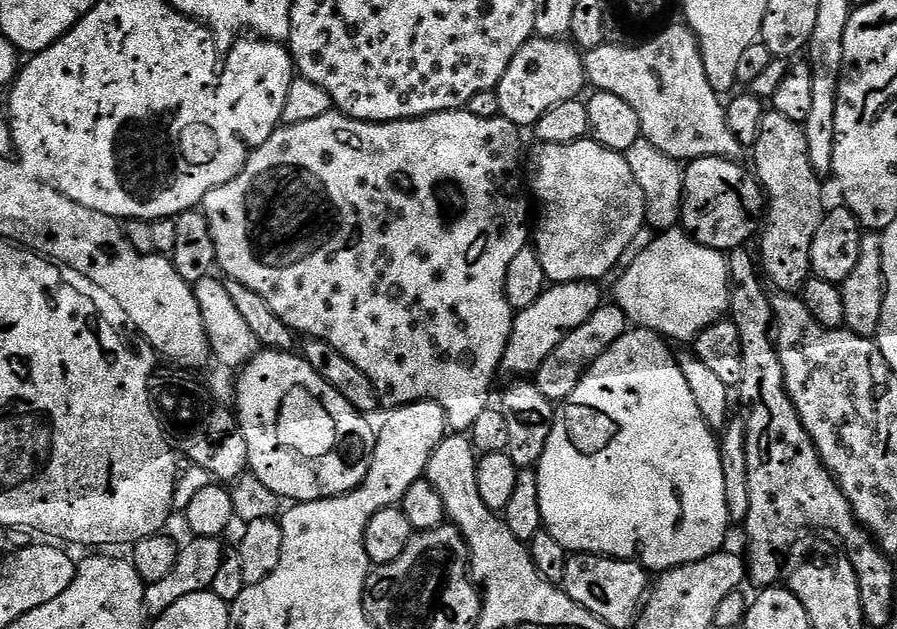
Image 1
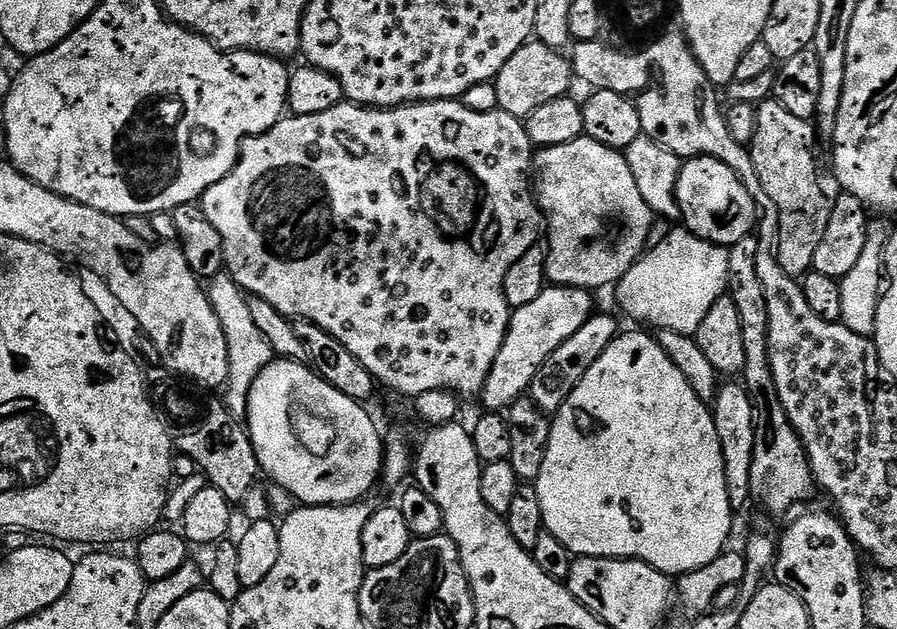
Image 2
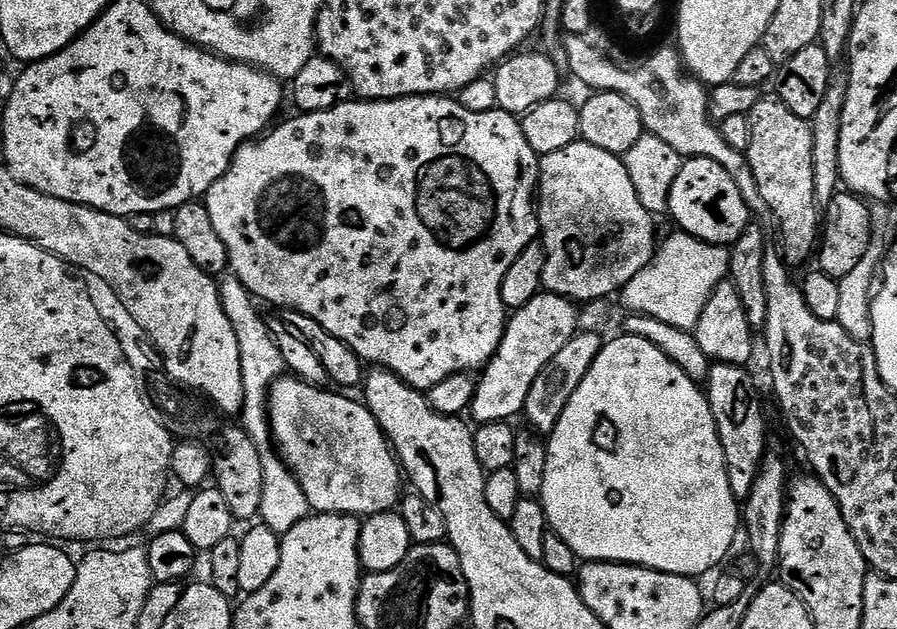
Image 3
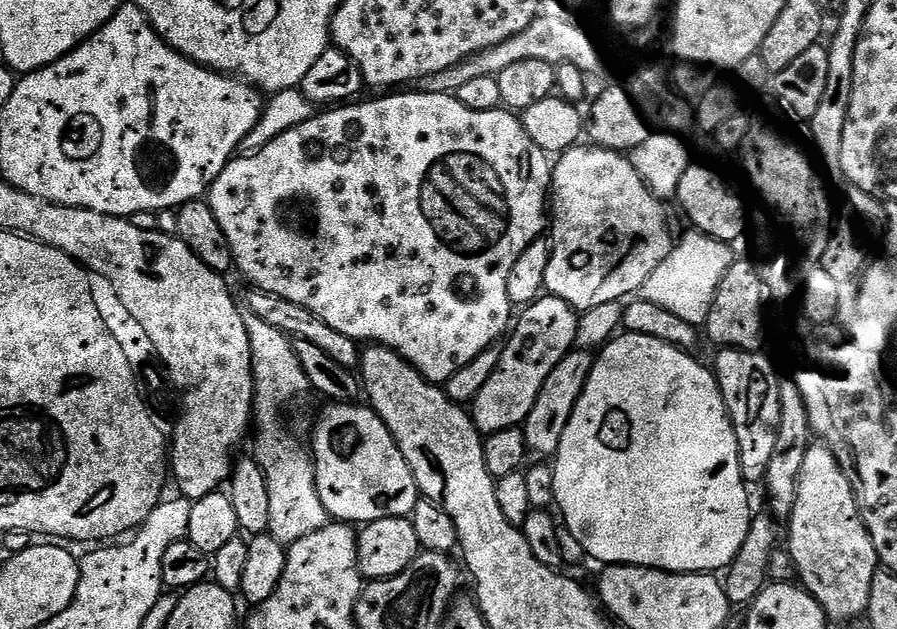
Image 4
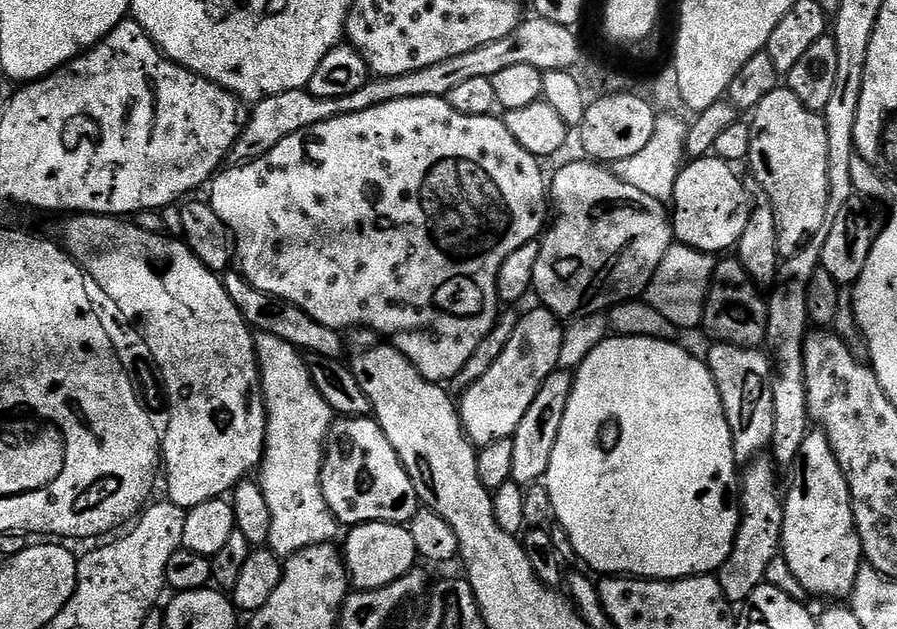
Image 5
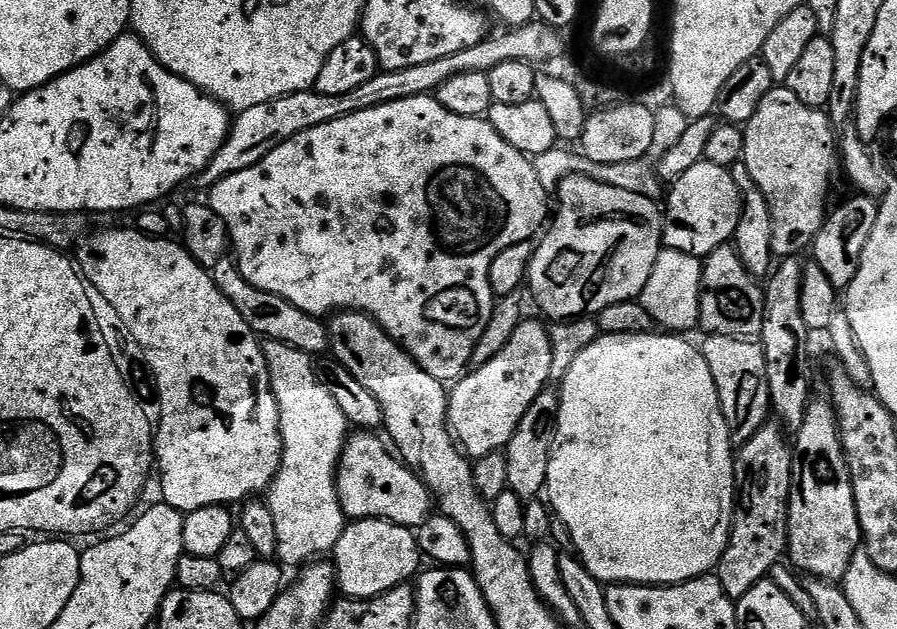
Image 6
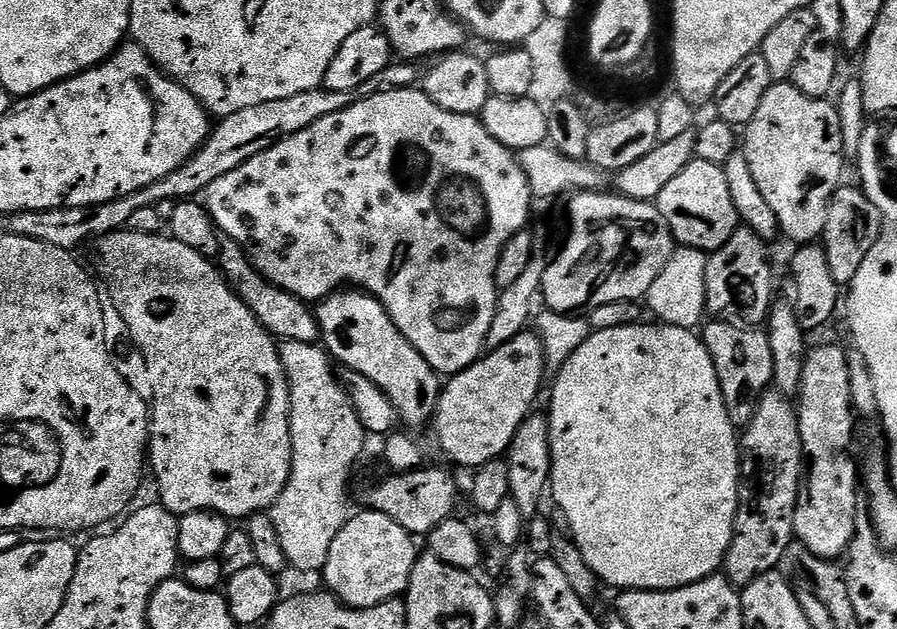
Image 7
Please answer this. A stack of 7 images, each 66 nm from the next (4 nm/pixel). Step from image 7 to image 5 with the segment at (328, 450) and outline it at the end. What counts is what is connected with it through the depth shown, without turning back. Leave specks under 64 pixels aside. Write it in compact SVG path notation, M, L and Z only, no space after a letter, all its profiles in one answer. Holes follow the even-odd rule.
M256 332L256 361L260 364L258 381L259 395L264 395L262 414L266 418L264 427L264 456L260 459L258 483L270 506L270 538L267 547L274 555L287 558L310 546L327 544L335 541L338 521L326 506L326 500L320 486L320 471L324 465L324 446L328 432L334 423L334 413L311 380L309 361L302 355L301 349L294 347L274 334Z

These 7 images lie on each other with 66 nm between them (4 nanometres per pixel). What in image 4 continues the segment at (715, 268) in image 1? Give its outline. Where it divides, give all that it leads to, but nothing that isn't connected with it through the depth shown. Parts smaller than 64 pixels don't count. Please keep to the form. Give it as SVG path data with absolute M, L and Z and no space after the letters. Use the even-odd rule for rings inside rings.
M680 244L671 249L664 260L646 278L642 289L645 301L674 315L679 320L699 321L708 311L712 302L712 293L716 291L718 275L712 269L712 260L704 248L695 248L692 244Z

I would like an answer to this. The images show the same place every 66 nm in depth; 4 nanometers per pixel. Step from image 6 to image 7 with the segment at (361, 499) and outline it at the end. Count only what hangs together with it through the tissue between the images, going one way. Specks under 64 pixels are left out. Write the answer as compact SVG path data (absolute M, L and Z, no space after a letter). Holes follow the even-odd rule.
M425 467L419 474L392 474L368 496L367 507L384 512L413 537L424 538L442 522L453 519L456 508L456 484L440 468Z

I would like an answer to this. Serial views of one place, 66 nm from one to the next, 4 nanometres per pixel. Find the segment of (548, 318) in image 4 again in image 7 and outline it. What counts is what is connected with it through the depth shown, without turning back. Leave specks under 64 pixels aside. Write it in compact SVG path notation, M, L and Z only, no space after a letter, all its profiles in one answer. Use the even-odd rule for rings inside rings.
M525 330L510 342L506 342L506 346L491 349L487 355L477 360L475 364L471 364L466 370L457 372L443 385L440 400L436 404L436 414L430 421L432 433L425 440L419 440L416 437L419 435L416 434L408 434L412 436L389 435L386 440L388 445L384 448L385 462L392 467L393 473L412 474L425 463L423 460L427 456L444 455L450 463L457 464L460 468L468 468L467 470L475 470L486 462L501 459L514 442L515 435L518 434L524 420L533 411L532 403L535 402L544 380L546 381L544 343L535 331Z

